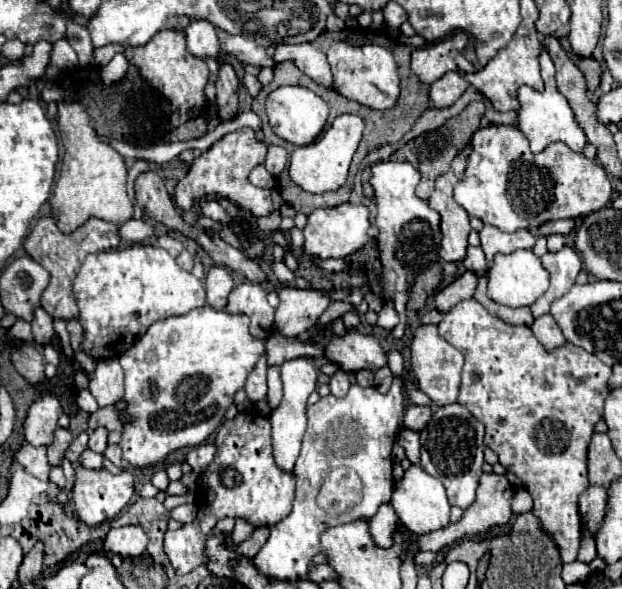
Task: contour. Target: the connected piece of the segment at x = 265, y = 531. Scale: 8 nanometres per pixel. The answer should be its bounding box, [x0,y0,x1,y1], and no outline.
[238,525,270,559]

